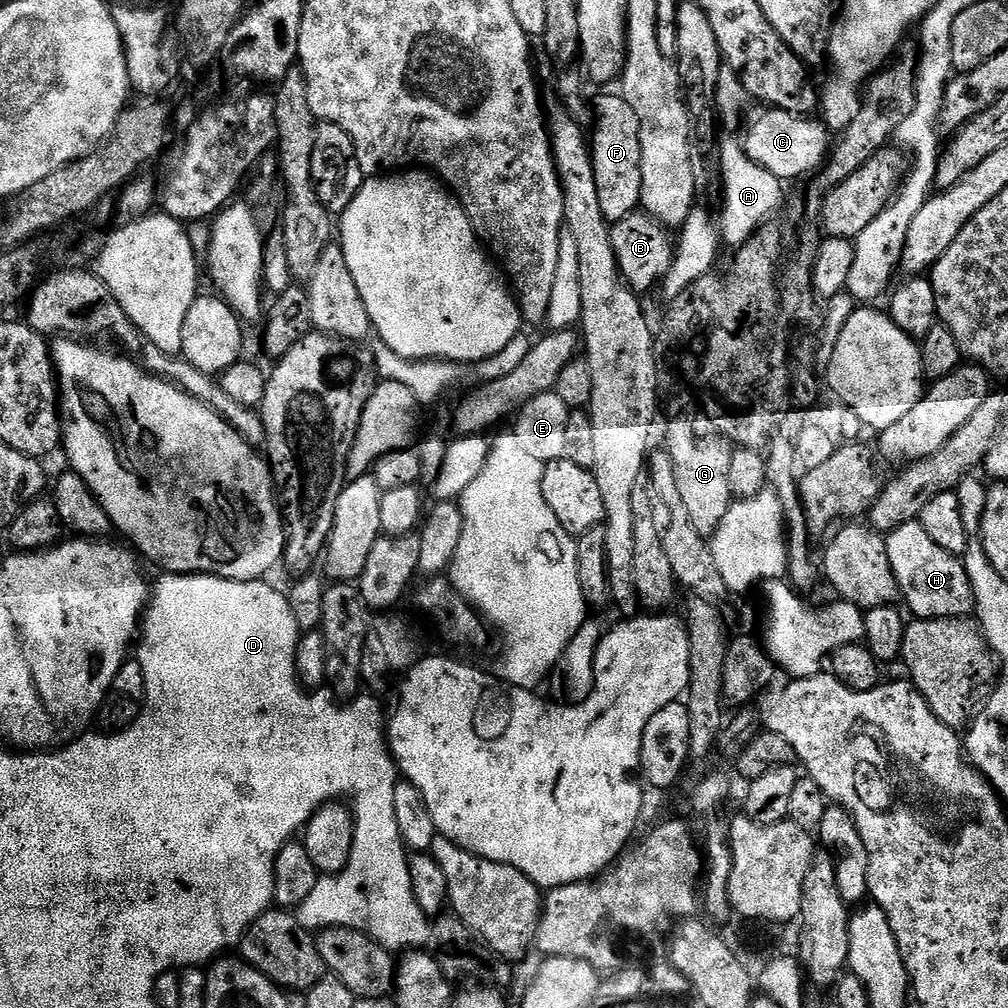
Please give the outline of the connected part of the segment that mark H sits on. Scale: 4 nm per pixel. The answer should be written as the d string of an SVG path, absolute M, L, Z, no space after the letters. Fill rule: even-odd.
M918 522L898 526L898 530L887 533L888 553L890 554L890 566L894 570L894 578L900 587L903 603L908 603L907 611L917 620L955 620L964 618L973 611L972 583L964 569L961 557L952 556L942 546L937 546L931 540L930 534L922 530Z

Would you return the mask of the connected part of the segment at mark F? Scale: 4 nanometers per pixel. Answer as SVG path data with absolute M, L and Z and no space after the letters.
M623 95L600 96L594 100L594 120L596 125L590 128L590 151L594 166L594 182L598 182L598 198L602 205L602 214L606 214L608 223L613 225L622 218L640 208L642 194L642 138L638 134L638 114L634 114L630 102L624 100Z

